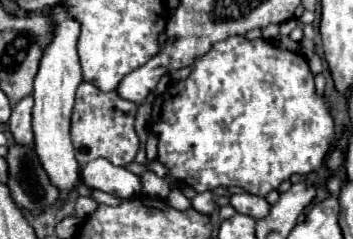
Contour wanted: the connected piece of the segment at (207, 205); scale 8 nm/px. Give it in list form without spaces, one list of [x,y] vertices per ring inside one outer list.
[[[201,192],[201,194],[197,194],[197,196],[193,198],[191,206],[193,206],[195,210],[203,212],[203,214],[211,214],[211,210],[213,210],[213,196],[211,196],[211,192]]]

